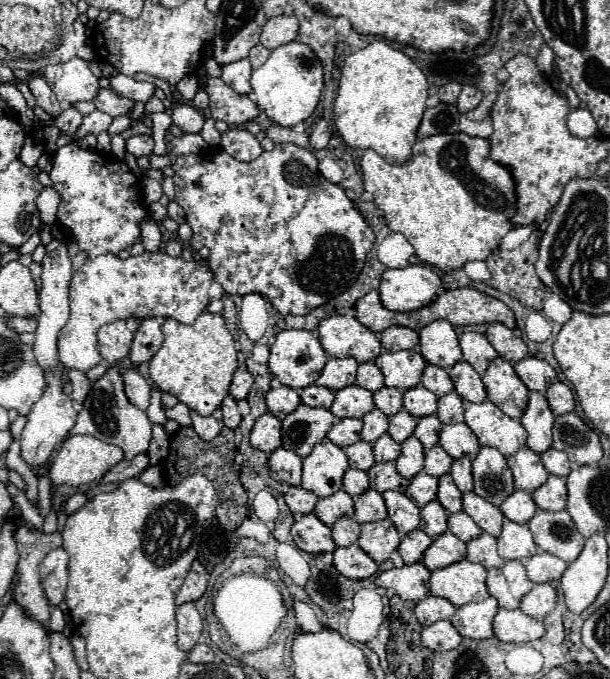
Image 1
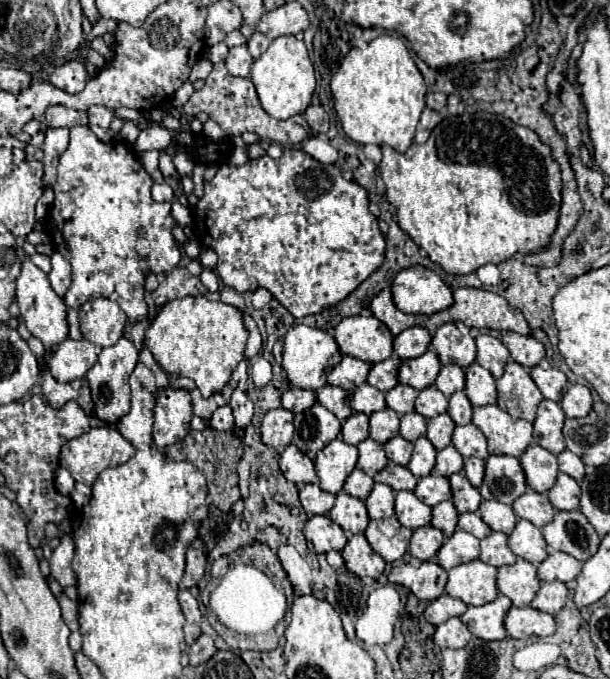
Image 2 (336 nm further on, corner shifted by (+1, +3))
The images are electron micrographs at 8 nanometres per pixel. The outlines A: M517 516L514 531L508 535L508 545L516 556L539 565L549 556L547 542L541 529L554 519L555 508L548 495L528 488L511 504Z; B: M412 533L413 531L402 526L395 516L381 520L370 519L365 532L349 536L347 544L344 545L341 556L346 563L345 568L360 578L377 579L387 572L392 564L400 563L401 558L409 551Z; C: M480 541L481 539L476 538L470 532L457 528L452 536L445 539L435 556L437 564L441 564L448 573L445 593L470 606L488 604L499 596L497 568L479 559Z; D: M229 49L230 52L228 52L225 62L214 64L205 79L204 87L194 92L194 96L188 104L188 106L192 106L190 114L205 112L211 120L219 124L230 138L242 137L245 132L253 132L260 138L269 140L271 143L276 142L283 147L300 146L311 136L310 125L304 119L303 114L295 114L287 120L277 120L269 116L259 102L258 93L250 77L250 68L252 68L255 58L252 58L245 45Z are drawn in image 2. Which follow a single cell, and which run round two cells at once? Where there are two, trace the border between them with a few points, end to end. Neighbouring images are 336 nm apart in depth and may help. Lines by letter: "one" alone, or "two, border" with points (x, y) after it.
A: two, border (517, 519), (527, 519), (541, 528)
B: two, border (364, 533), (369, 545), (389, 566)
C: two, border (478, 559), (460, 563), (447, 571)
D: two, border (225, 62), (225, 67), (232, 74), (249, 77)

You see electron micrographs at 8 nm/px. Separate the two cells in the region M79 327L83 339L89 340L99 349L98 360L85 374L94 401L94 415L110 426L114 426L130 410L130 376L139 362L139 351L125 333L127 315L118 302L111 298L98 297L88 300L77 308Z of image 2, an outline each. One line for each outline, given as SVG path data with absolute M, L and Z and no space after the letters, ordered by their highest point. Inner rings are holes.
M93 298L77 311L83 339L92 342L98 349L112 346L126 335L127 315L111 298Z
M128 334L122 336L116 344L99 349L98 360L85 374L94 401L94 415L110 426L114 426L130 410L130 376L139 362L139 351Z

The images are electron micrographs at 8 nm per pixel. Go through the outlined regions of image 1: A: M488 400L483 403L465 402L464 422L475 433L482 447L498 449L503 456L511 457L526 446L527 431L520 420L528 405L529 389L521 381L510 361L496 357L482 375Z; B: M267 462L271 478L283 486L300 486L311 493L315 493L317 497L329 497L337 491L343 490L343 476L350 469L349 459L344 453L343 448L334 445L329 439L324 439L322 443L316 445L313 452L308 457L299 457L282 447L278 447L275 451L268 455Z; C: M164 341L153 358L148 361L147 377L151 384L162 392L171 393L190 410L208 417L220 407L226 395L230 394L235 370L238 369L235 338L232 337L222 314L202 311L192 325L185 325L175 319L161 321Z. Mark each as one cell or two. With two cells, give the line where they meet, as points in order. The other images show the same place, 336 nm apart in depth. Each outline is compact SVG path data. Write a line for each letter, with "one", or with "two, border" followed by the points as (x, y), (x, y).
A: two, border (488, 400), (494, 402), (504, 412), (519, 420)
B: two, border (303, 458), (301, 472), (300, 485)
C: one

